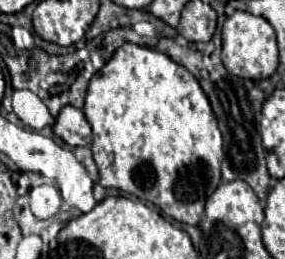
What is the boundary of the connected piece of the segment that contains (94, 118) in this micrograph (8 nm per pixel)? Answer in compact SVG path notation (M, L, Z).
M124 43L92 77L84 103L84 115L92 125L90 149L100 173L100 183L104 187L138 193L134 197L160 207L168 217L186 225L198 225L208 195L222 181L220 161L224 151L222 135L218 131L208 97L186 67L174 63L164 53Z

